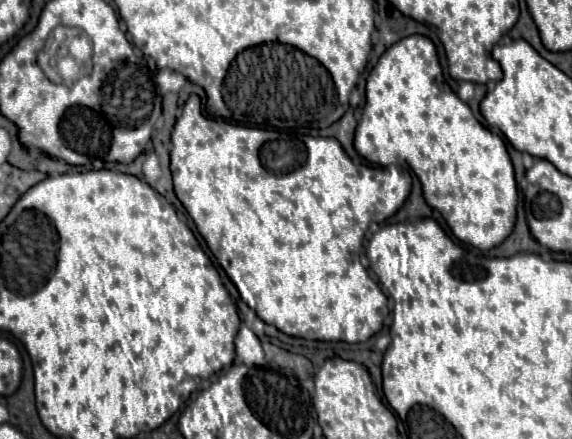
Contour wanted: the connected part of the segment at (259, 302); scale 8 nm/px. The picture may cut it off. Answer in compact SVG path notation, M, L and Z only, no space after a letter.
M190 95L186 101L182 115L178 117L174 129L172 129L172 151L170 151L170 171L172 171L172 185L174 193L196 223L198 233L204 237L208 249L216 257L216 261L222 265L230 281L236 285L242 301L256 311L256 315L268 323L274 325L278 331L290 335L290 337L300 337L300 339L310 339L310 341L346 341L346 343L360 343L368 341L372 335L376 335L382 329L382 321L388 315L388 299L372 281L366 273L366 269L360 263L360 247L364 233L372 221L382 223L390 215L394 215L404 199L410 193L412 187L412 177L408 171L402 171L400 167L370 167L370 165L360 165L356 167L350 157L344 153L340 143L332 137L290 137L284 139L280 133L270 133L264 129L246 129L230 123L216 123L214 119L206 119L200 111L200 99L198 95Z

